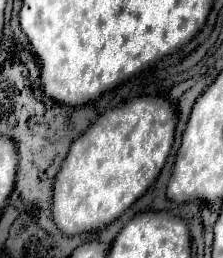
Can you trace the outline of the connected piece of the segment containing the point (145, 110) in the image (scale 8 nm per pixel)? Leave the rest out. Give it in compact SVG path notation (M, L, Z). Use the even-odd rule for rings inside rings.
M136 97L108 109L70 147L52 189L52 219L64 235L98 231L116 221L162 171L174 141L176 113L164 97Z

